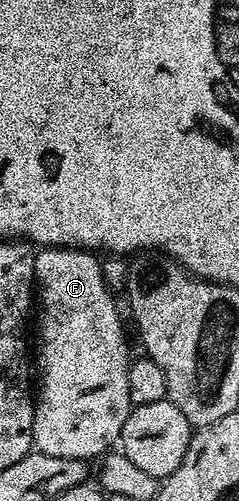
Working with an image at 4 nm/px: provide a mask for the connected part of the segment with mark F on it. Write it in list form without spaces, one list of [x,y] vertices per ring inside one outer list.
[[[41,248],[34,259],[34,289],[38,294],[38,313],[40,309],[40,373],[38,369],[32,444],[46,455],[99,458],[119,442],[122,427],[134,408],[126,383],[130,364],[128,341],[112,298],[113,290],[102,279],[101,258],[87,249]]]

